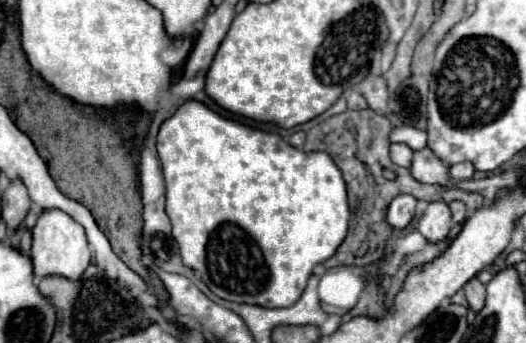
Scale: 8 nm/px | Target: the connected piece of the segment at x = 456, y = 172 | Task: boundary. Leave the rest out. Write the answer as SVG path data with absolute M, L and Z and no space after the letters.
M459 162L459 164L451 166L451 178L453 178L453 182L473 178L473 172L475 172L473 162Z

